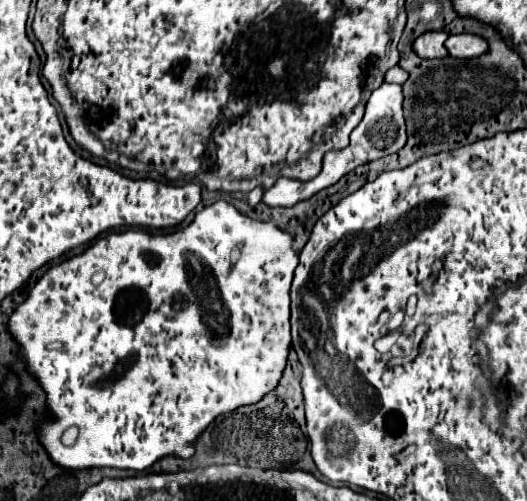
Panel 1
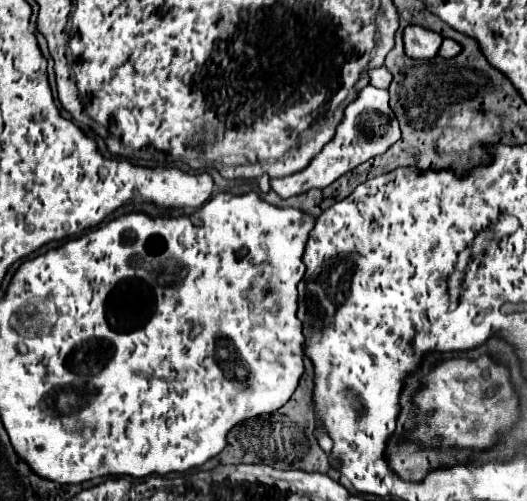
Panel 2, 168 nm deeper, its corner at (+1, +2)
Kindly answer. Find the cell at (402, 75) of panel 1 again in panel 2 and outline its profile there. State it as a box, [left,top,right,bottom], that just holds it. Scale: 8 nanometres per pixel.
[368,67,392,89]

